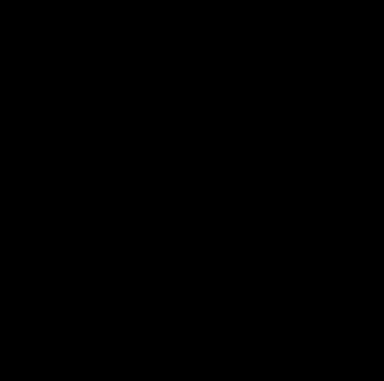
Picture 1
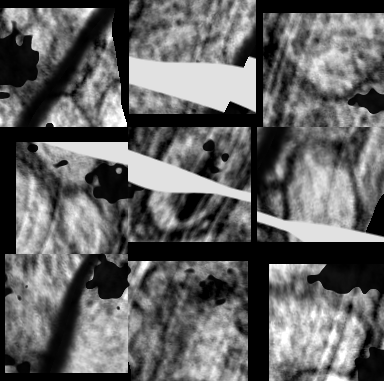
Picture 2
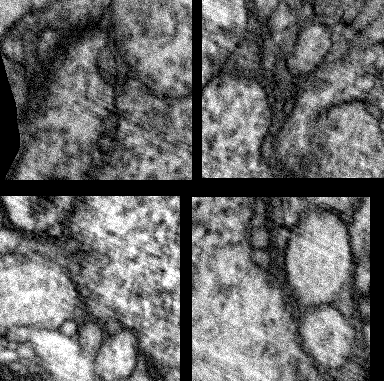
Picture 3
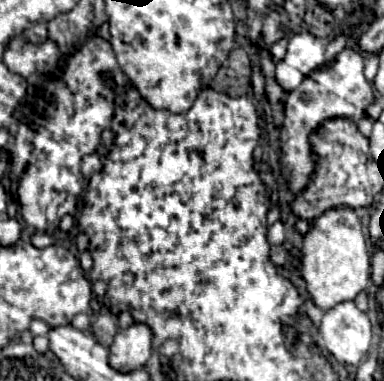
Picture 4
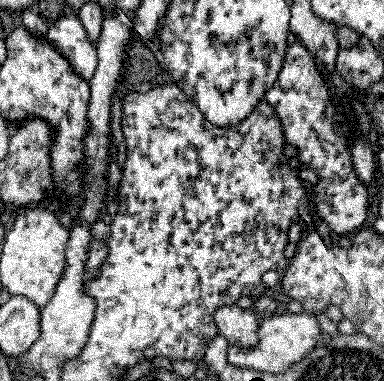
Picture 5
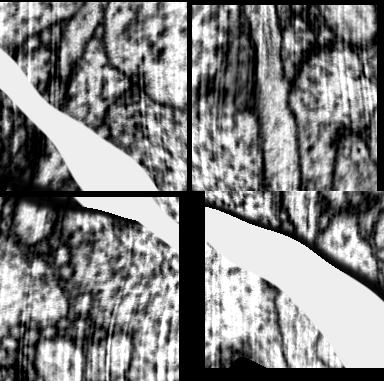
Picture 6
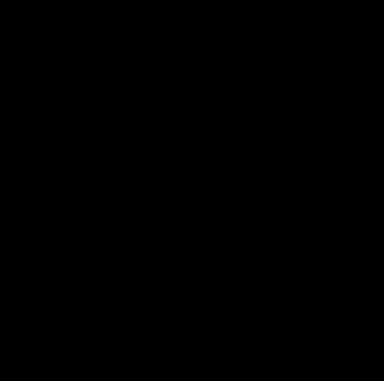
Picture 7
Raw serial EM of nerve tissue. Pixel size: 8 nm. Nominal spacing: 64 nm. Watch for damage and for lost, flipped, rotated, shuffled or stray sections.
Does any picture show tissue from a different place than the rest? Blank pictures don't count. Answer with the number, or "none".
none

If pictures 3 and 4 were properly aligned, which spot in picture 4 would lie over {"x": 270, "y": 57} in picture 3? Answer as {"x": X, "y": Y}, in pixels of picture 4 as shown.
{"x": 260, "y": 70}

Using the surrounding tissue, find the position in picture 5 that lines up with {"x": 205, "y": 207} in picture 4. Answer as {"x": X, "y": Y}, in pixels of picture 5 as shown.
{"x": 172, "y": 204}

